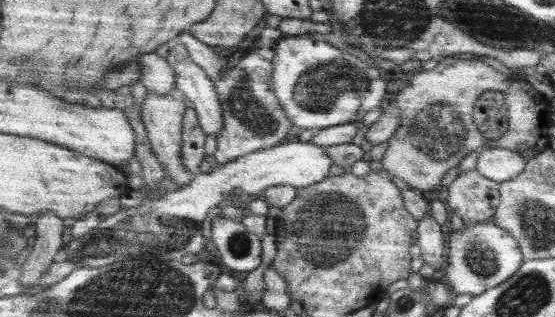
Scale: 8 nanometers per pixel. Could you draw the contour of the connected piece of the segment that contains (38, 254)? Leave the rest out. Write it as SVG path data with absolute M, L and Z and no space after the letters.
M45 211L33 219L37 235L31 245L31 255L23 265L21 281L27 287L35 287L39 279L53 267L59 251L65 247L63 233L69 233L65 221L55 215L55 211Z

